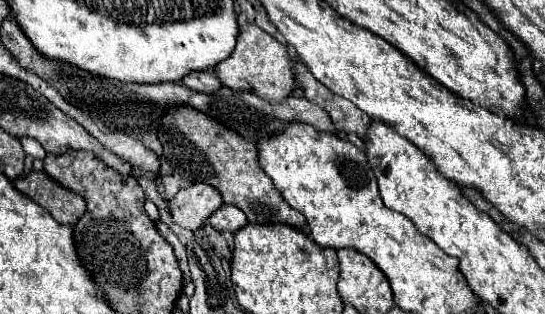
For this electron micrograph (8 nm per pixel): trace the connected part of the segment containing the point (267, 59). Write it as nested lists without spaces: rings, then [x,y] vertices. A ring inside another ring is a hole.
[[[252,24],[240,26],[234,54],[220,62],[214,68],[214,74],[220,78],[224,86],[232,90],[252,90],[252,94],[258,94],[268,102],[282,102],[294,90],[294,72],[288,46]]]

